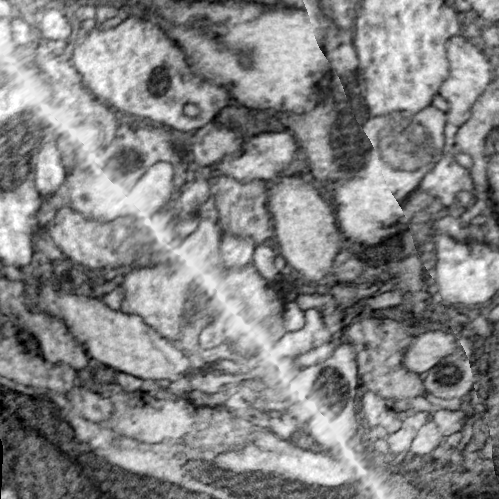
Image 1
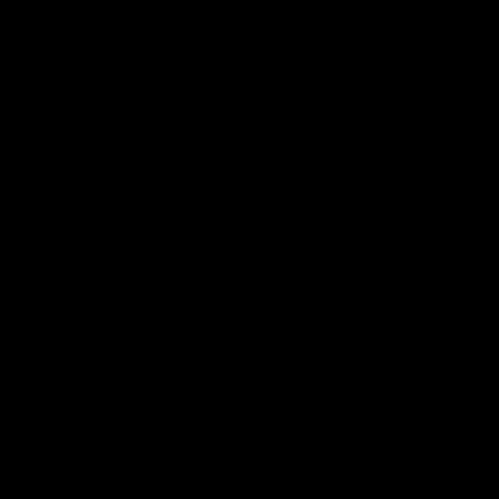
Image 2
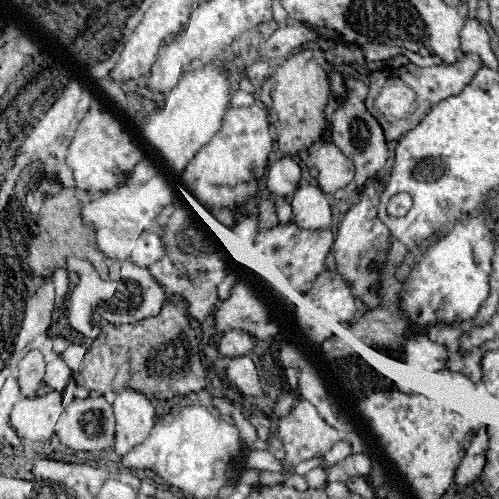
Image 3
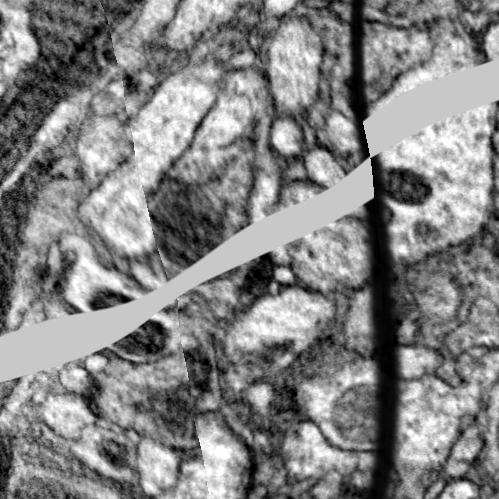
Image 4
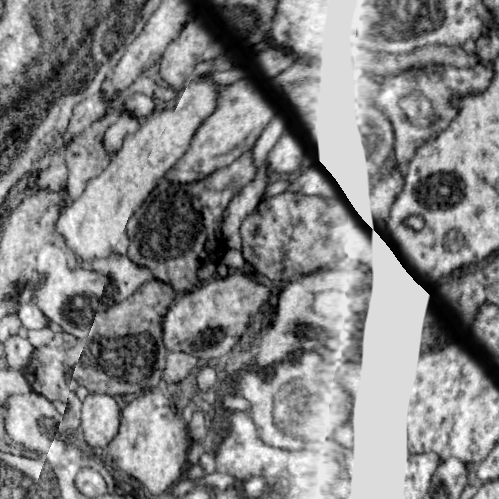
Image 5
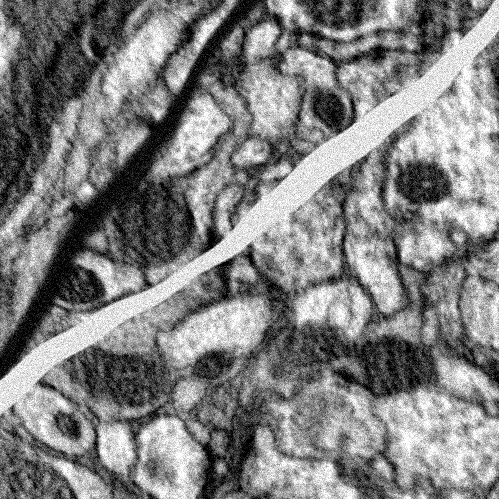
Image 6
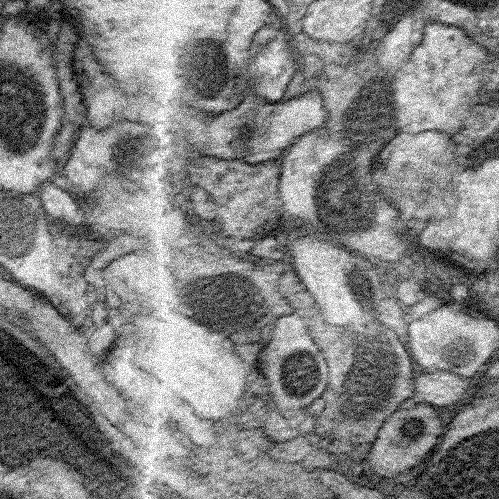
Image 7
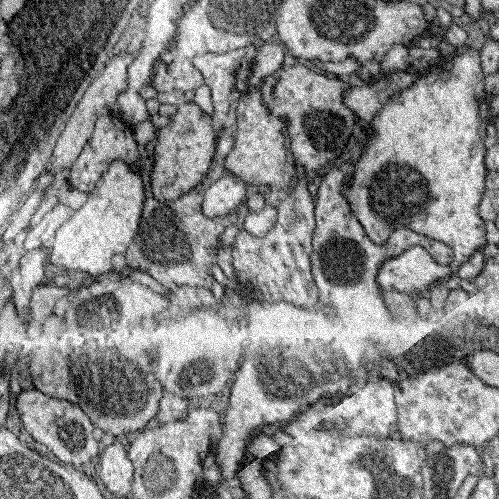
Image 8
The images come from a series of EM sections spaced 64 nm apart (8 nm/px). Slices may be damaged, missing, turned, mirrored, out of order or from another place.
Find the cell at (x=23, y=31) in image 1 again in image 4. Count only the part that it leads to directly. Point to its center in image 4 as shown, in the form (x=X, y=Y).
(x=475, y=22)

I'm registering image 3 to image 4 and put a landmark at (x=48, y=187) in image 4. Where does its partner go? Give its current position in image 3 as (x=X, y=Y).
(x=36, y=210)

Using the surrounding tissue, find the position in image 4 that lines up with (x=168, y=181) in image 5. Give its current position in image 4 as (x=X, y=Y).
(x=177, y=173)

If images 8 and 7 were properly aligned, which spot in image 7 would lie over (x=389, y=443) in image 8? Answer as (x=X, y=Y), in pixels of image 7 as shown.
(x=459, y=139)

